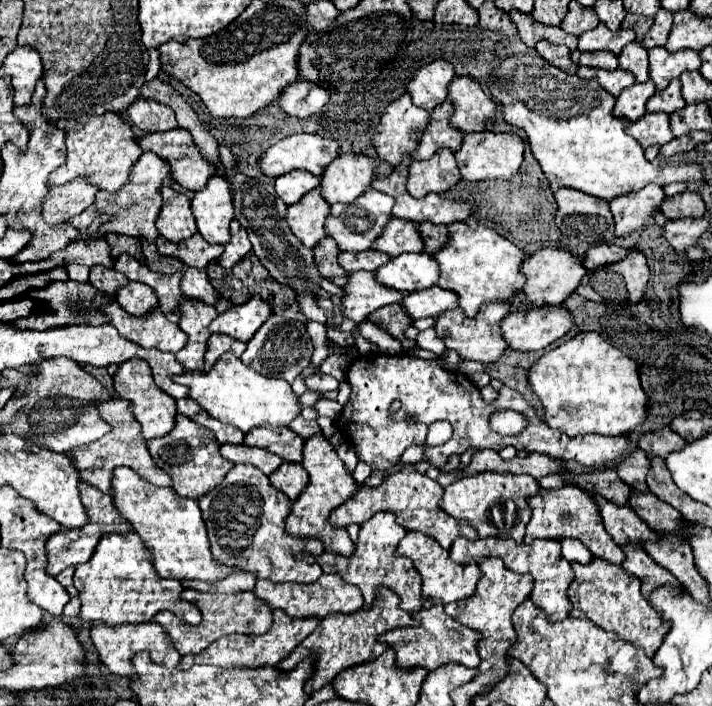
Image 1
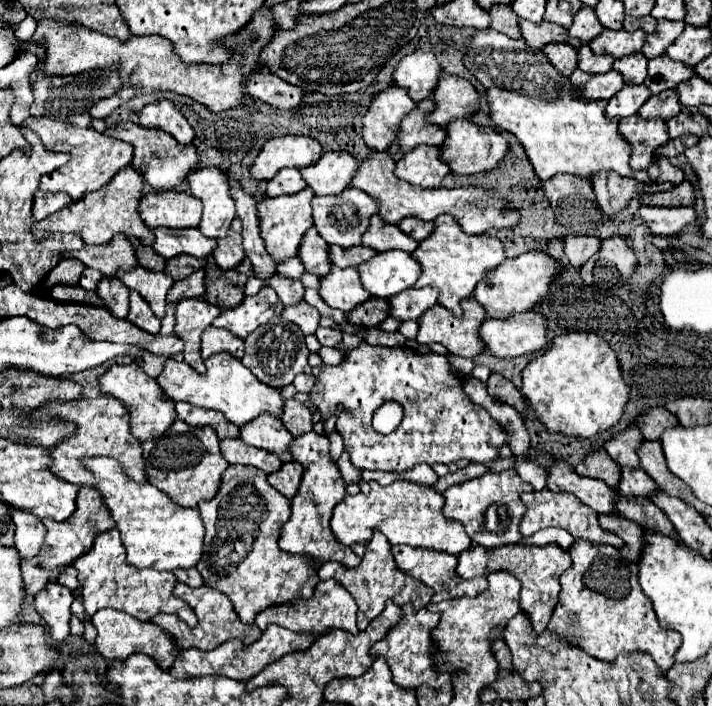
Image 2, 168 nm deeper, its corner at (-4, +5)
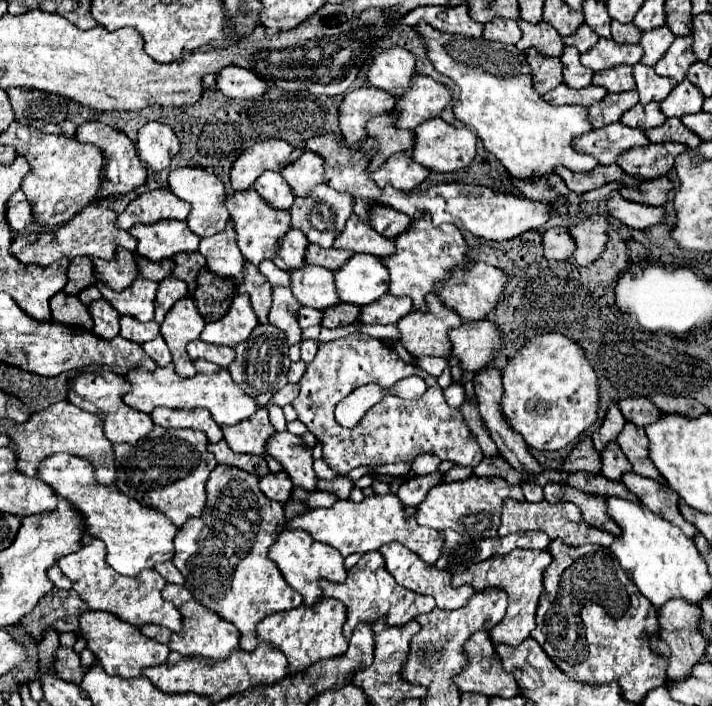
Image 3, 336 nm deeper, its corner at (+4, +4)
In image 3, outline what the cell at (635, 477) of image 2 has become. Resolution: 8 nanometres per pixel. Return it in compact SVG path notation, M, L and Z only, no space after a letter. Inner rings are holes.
M608 442L608 446L602 450L600 458L602 458L600 474L604 474L606 478L620 480L624 472L632 470L628 458L624 458L624 452L620 450L620 446L616 442Z

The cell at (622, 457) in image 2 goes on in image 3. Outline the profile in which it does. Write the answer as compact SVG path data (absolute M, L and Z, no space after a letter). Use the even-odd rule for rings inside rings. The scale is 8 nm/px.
M610 404L608 410L606 410L606 416L604 416L604 422L602 426L592 434L592 440L594 440L594 446L596 450L604 450L604 446L616 438L616 434L620 434L620 430L624 428L624 416L620 414L620 408L616 404Z

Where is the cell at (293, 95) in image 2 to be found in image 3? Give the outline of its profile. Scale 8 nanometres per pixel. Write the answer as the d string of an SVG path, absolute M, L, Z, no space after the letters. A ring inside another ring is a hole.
M226 66L216 76L216 88L228 98L260 98L268 84L240 66Z

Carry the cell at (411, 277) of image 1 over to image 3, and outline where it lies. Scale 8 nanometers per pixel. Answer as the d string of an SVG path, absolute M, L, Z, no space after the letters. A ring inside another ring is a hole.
M354 254L334 272L334 284L340 302L366 306L388 292L388 270L376 256Z

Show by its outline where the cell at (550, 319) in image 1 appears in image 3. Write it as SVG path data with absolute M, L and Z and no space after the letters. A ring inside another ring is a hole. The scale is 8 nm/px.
M488 320L464 322L462 326L448 330L448 340L452 344L452 356L458 358L460 368L468 372L478 372L492 362L502 342L496 324Z

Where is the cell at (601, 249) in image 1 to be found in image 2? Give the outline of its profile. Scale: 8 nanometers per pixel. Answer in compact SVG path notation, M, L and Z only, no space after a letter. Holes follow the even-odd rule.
M568 235L564 239L566 257L572 267L582 267L594 253L598 253L602 239L590 235Z

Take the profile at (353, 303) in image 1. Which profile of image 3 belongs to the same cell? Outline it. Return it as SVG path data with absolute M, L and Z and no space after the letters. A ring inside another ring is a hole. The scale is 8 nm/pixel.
M304 264L302 268L288 270L288 274L290 274L290 290L302 306L324 310L340 302L336 298L336 288L330 270L324 270L322 266Z

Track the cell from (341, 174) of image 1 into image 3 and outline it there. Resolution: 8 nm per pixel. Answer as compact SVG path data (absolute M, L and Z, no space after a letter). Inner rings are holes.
M304 152L298 160L288 164L286 168L282 168L280 174L292 188L294 196L304 196L304 194L308 194L308 190L312 190L312 186L324 182L322 180L324 162L320 156L316 156L312 152Z

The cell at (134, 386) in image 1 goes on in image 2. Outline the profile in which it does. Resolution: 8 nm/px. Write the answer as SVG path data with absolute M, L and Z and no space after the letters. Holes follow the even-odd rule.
M132 361L128 365L112 365L100 377L100 391L102 391L102 395L112 395L112 397L124 401L126 409L130 411L132 435L140 441L144 441L148 437L158 437L160 433L164 433L168 429L168 425L172 425L176 421L174 401L164 399L164 393L160 389L160 385L156 383L156 379L146 375L146 371L136 361Z

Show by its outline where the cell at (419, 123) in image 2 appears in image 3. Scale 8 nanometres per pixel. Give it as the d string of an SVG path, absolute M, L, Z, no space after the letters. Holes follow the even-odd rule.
M374 116L366 122L366 132L368 136L372 136L378 142L378 152L374 154L374 158L370 160L368 170L378 170L392 154L402 152L402 150L410 150L412 142L414 142L414 132L412 130L400 130L394 124L394 116Z

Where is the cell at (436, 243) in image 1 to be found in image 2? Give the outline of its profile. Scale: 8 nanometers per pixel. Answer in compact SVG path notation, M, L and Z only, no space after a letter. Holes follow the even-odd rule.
M406 217L404 221L398 223L398 227L408 233L410 237L414 237L416 241L424 241L426 237L432 235L434 231L434 221L420 221L416 217Z

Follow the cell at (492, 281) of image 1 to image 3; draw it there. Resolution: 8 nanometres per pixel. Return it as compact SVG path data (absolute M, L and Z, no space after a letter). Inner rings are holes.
M422 214L422 218L414 218L408 230L394 238L394 244L396 244L396 254L382 258L382 264L388 268L388 274L390 274L388 294L412 298L414 310L420 310L420 312L426 310L424 296L432 292L432 286L444 276L444 272L468 260L468 244L460 234L460 230L452 224L444 224L436 228L428 218L428 214Z

